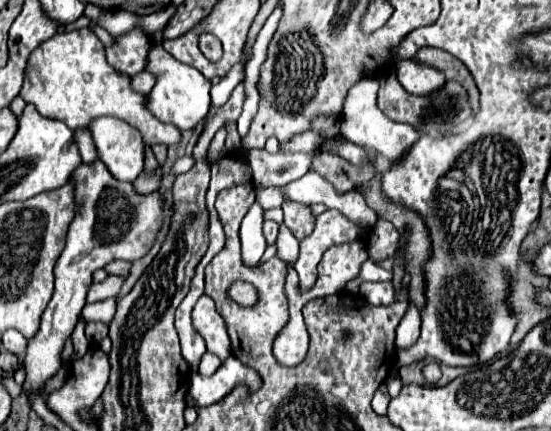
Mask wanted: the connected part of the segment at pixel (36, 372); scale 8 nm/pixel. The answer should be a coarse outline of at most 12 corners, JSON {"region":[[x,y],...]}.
{"region":[[81,164],[55,292],[29,340],[23,392],[63,366],[95,270],[141,260],[165,198]]}

